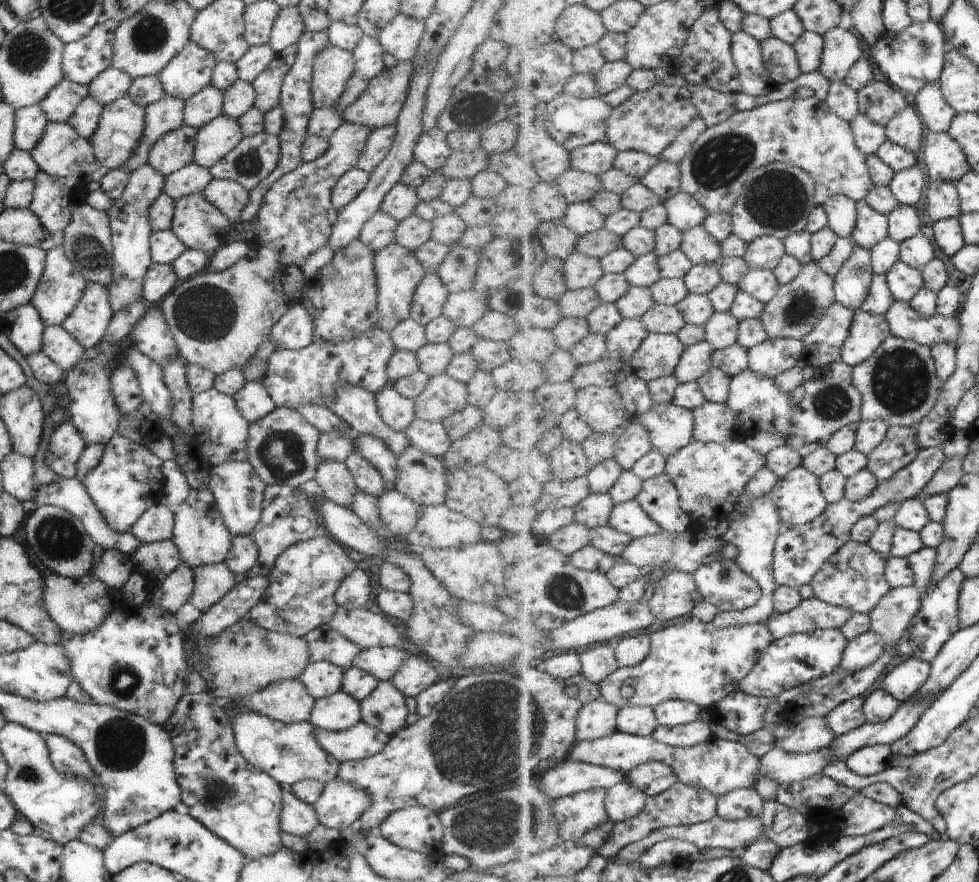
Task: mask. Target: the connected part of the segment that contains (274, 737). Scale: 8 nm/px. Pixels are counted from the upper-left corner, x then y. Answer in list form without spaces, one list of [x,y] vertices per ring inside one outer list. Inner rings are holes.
[[[240,698],[229,699],[224,708],[230,715],[234,729],[238,752],[253,766],[271,776],[281,787],[288,790],[295,782],[314,779],[326,784],[338,774],[340,761],[326,752],[318,742],[315,726],[308,720],[299,723],[284,724],[279,720],[246,711],[237,702]],[[236,702],[236,710],[234,710]]]

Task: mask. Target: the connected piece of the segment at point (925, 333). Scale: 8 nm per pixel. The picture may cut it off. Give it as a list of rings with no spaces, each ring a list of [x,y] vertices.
[[[896,301],[895,305],[887,314],[894,335],[909,341],[918,341],[921,345],[933,347],[938,343],[956,343],[961,338],[961,322],[956,322],[956,317],[945,317],[940,314],[927,319],[920,311],[913,307],[912,303],[906,301]]]

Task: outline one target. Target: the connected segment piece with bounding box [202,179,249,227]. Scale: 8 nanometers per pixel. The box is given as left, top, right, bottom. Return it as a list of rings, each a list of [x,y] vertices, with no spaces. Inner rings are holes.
[[[212,179],[203,190],[204,198],[209,200],[235,227],[241,223],[243,208],[248,204],[249,192],[237,182],[228,179]]]

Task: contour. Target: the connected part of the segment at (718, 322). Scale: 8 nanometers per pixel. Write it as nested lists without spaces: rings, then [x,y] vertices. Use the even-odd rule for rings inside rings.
[[[716,312],[708,321],[707,340],[716,349],[723,349],[739,342],[741,320],[732,312]]]

